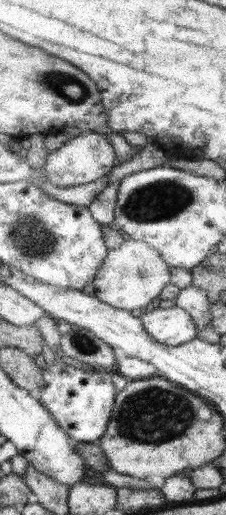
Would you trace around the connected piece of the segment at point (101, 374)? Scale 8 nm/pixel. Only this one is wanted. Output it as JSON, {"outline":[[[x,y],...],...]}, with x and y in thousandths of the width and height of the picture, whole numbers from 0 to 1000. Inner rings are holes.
{"outline":[[[243,695],[239,707],[208,707],[190,715],[208,715],[186,717],[204,751],[181,753],[159,771],[235,802],[235,810],[323,854],[429,862],[469,845],[513,786],[518,759],[491,740],[500,720],[438,713],[438,722],[385,722],[288,707],[261,695]]]}

